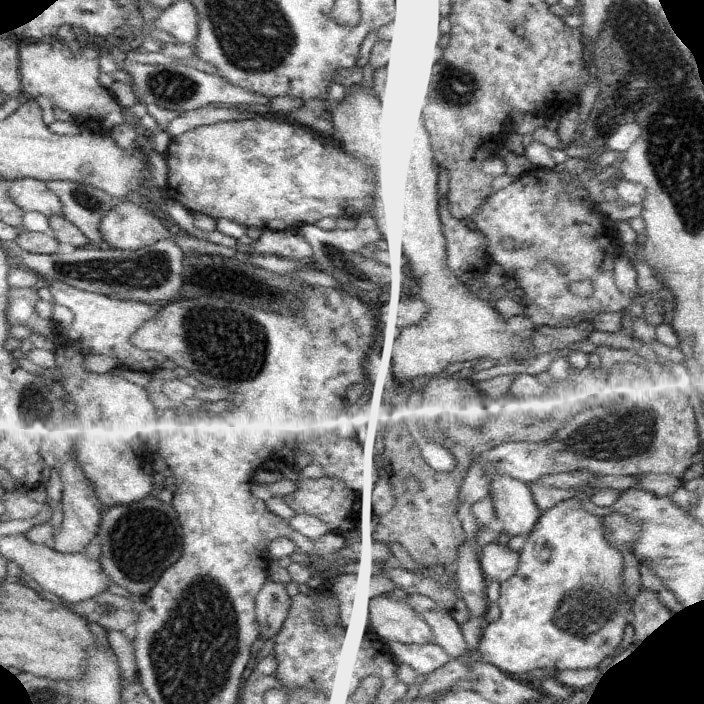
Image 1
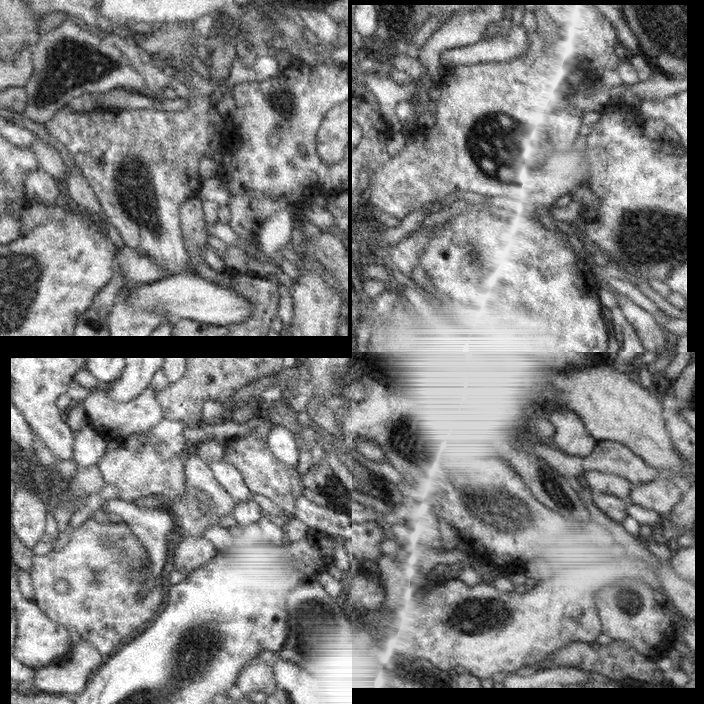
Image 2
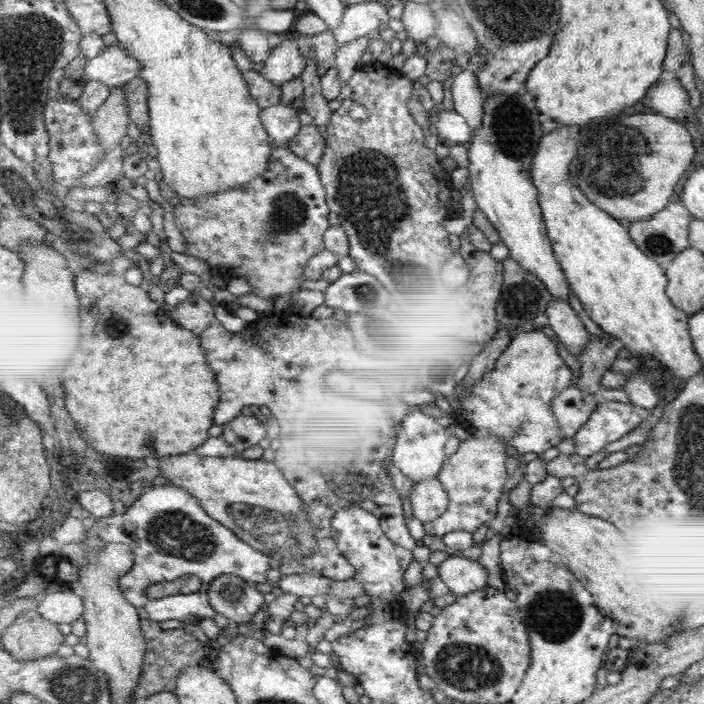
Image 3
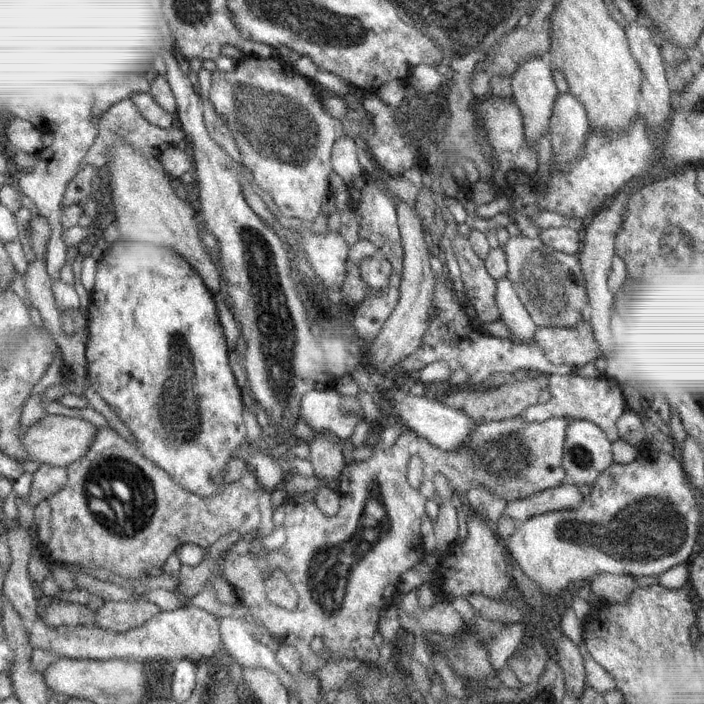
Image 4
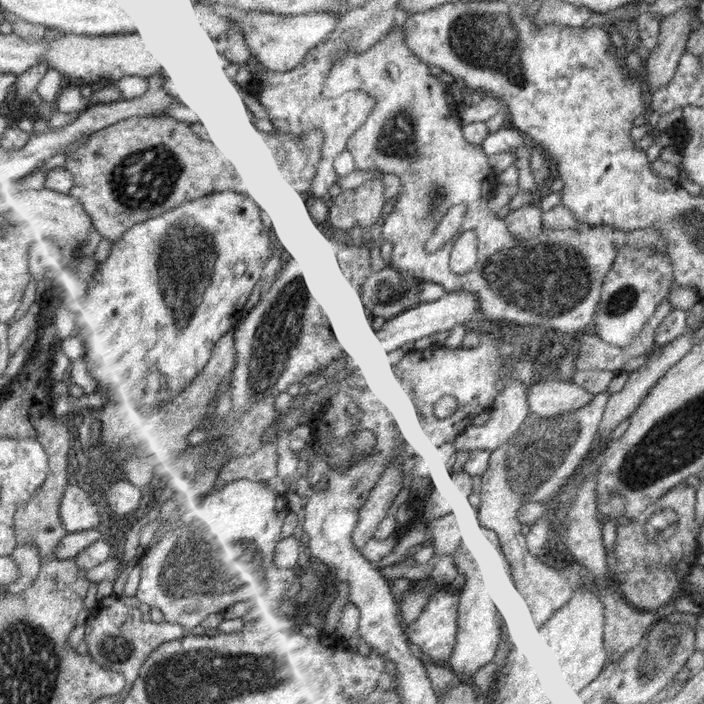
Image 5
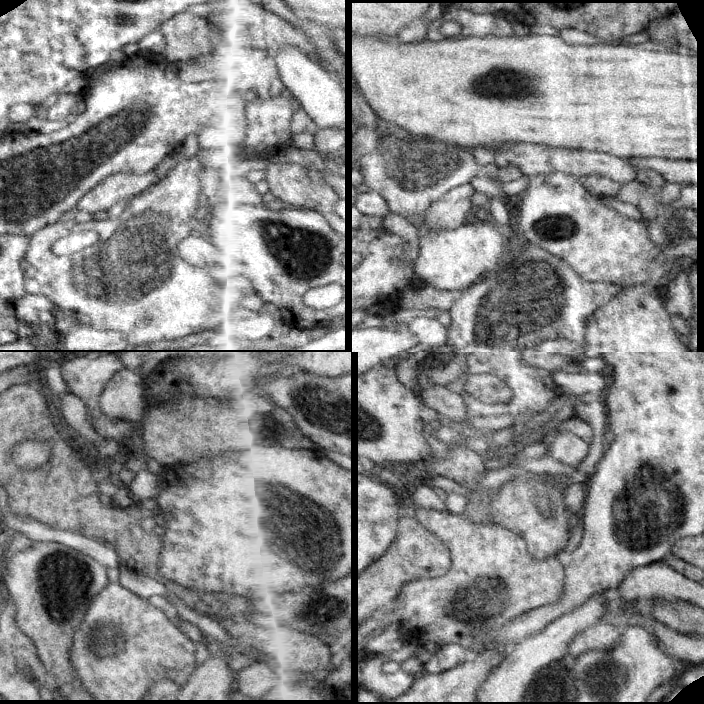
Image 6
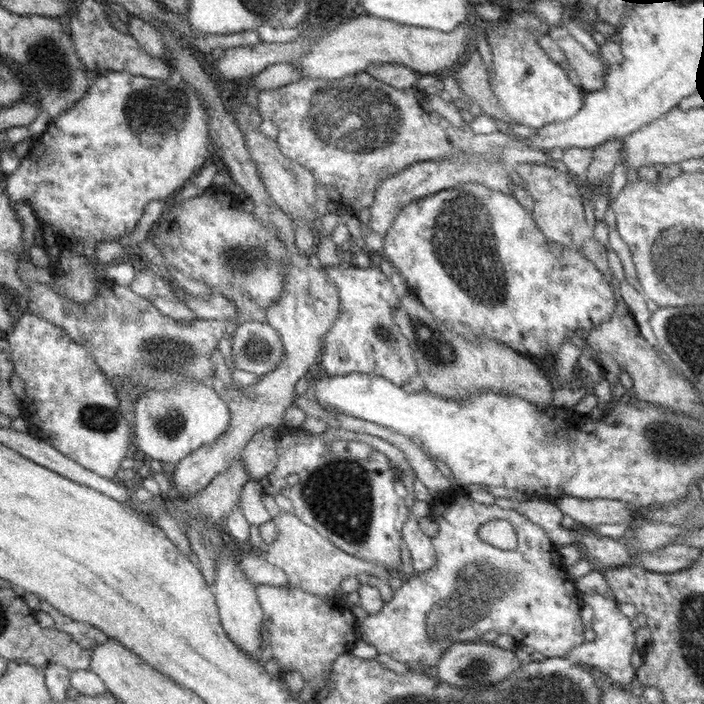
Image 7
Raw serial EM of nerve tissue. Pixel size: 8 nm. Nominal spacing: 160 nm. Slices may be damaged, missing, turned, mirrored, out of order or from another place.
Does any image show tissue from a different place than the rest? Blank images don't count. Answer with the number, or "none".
3

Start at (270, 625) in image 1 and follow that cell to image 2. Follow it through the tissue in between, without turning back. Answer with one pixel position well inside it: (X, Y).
(192, 552)

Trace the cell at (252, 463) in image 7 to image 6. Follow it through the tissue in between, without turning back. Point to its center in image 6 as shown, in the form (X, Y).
(391, 223)

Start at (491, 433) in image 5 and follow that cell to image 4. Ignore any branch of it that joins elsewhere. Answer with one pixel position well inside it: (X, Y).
(513, 313)

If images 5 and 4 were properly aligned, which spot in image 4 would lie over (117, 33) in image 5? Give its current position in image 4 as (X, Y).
(74, 643)

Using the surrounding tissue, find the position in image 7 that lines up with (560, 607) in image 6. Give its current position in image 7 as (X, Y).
(280, 73)

